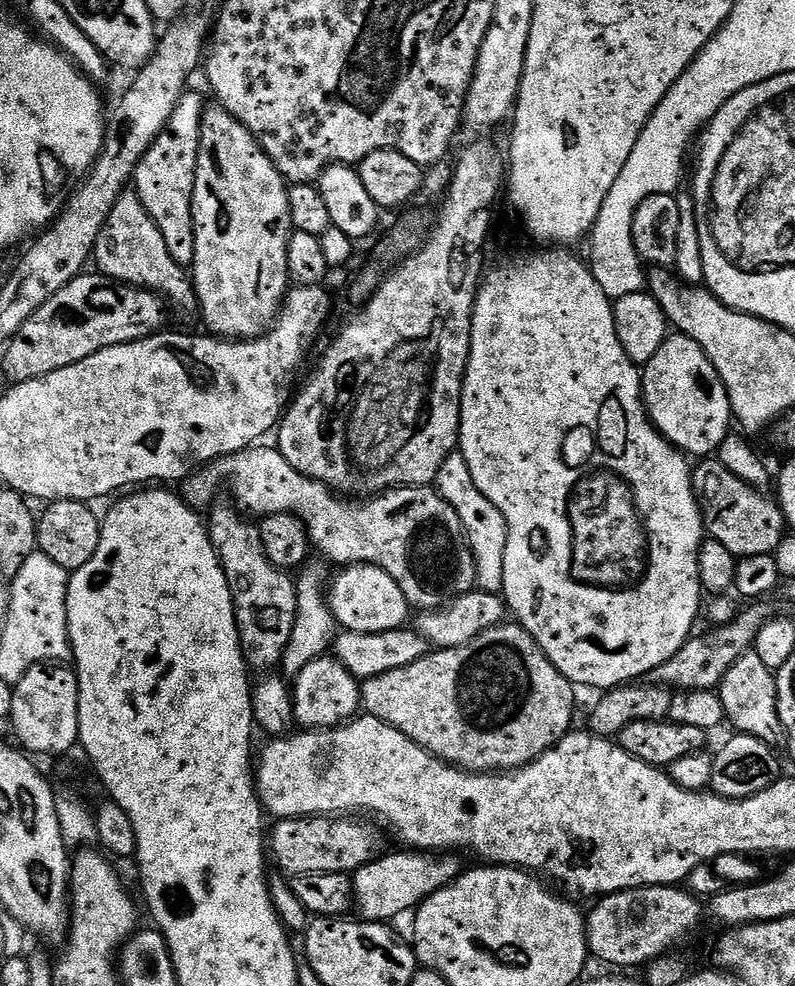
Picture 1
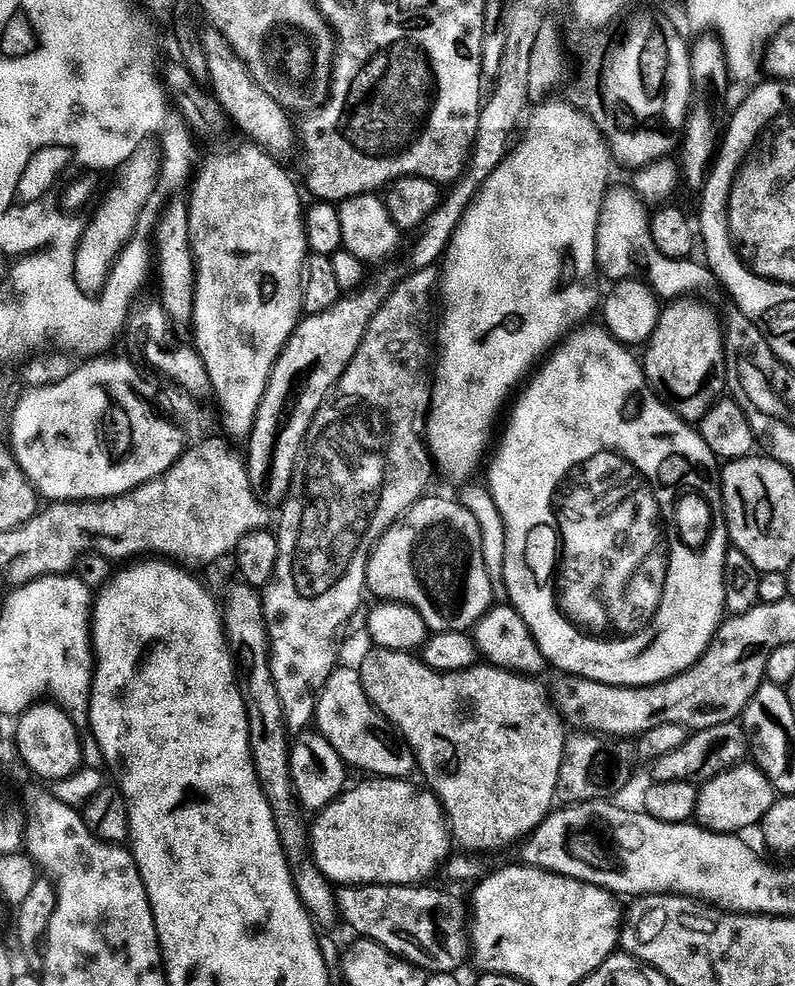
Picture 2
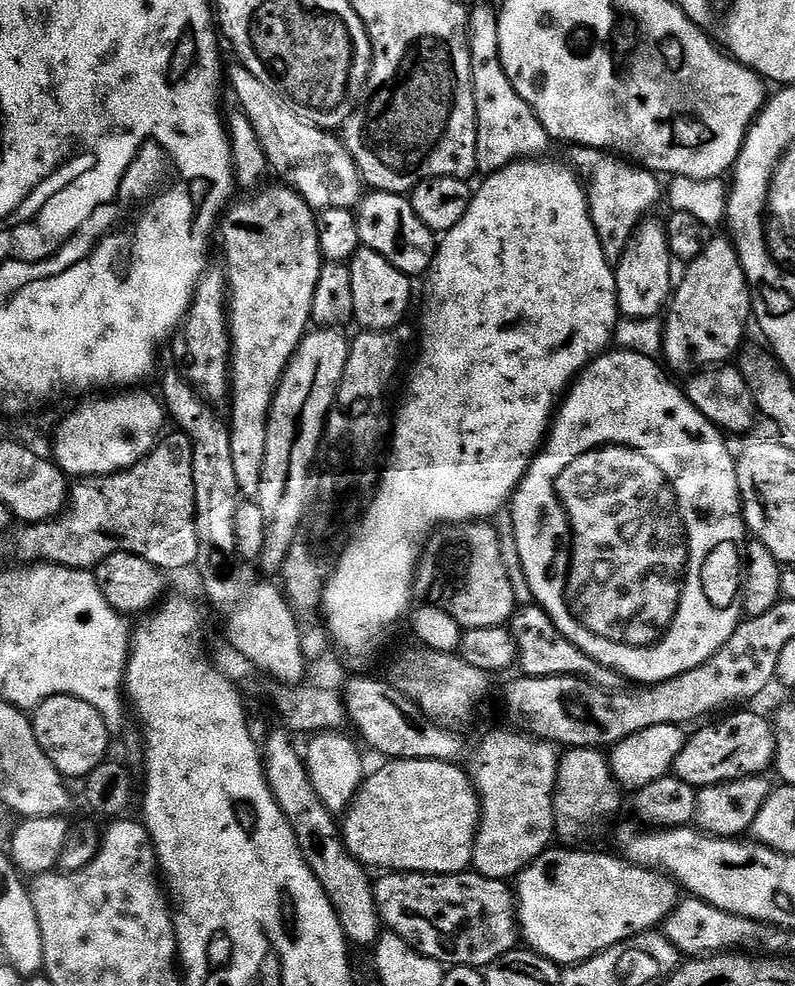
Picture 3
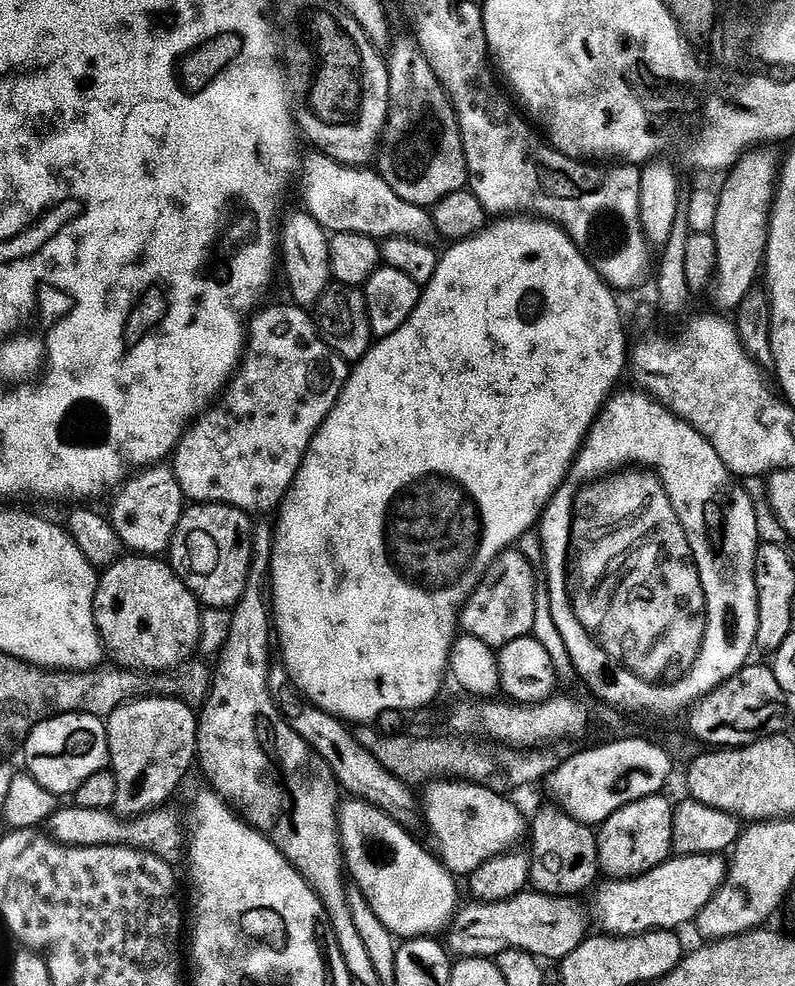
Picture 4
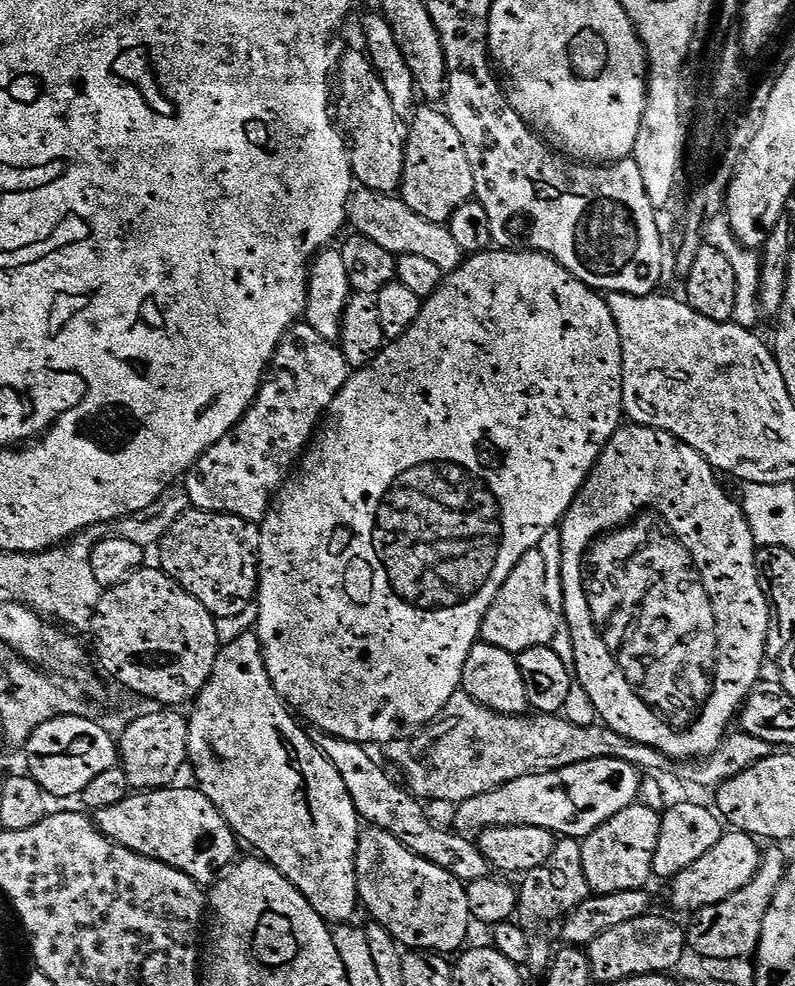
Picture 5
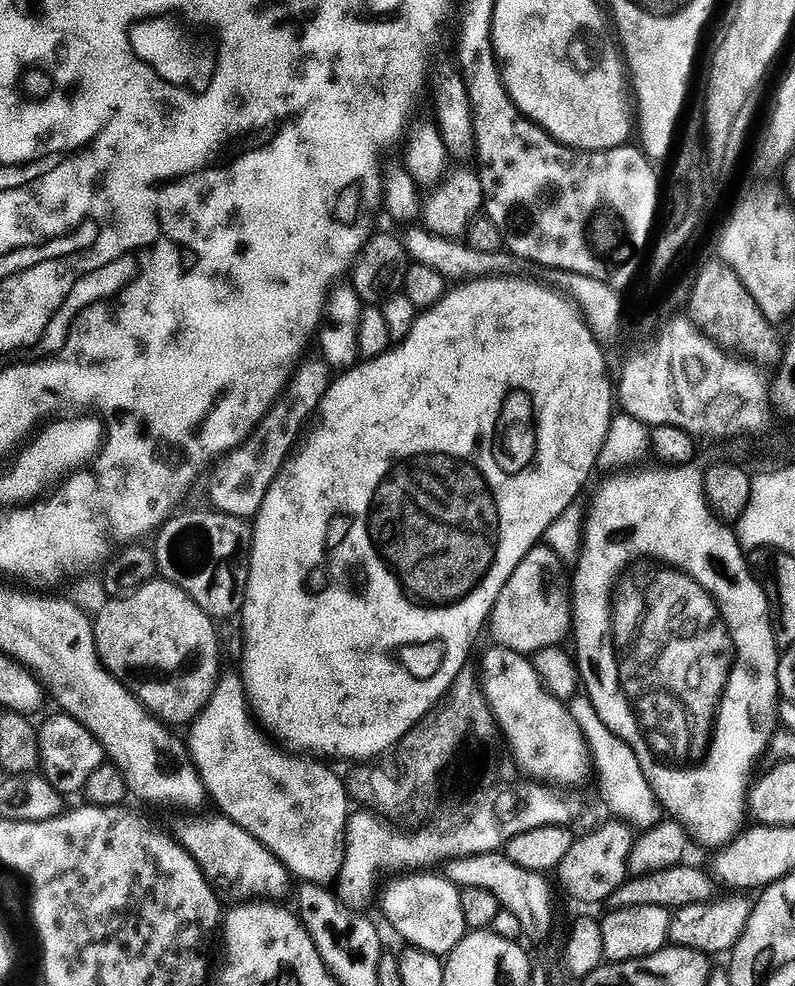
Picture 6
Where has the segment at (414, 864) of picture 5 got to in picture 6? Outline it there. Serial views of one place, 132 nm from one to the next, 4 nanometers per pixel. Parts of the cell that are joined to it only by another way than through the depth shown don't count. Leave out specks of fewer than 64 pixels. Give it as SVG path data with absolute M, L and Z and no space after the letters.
M416 874L411 877L412 885L401 890L390 921L401 932L405 945L421 948L444 958L464 939L466 925L462 918L460 888L443 875L432 875L436 874Z

